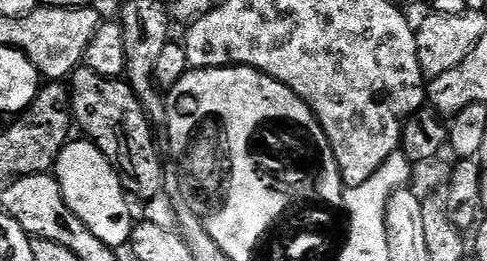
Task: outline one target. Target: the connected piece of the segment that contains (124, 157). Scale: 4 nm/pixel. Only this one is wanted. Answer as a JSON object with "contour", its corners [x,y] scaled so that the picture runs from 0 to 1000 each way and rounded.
{"contour":[[[166,257],[144,299],[144,352],[148,360],[148,429],[152,437],[154,475],[162,490],[166,479],[183,510],[175,513],[191,544],[259,536],[263,525],[263,460],[271,448],[271,556],[216,552],[211,579],[222,602],[222,613],[228,617],[230,636],[238,644],[238,659],[248,670],[259,670],[253,682],[255,720],[267,732],[273,759],[326,759],[337,716],[335,674],[287,678],[296,663],[294,632],[304,632],[312,617],[310,594],[304,590],[312,571],[310,548],[304,544],[304,521],[316,498],[316,479],[306,460],[302,437],[296,433],[287,398],[275,398],[275,368],[263,314],[255,303],[211,295],[195,280],[191,264]]]}

